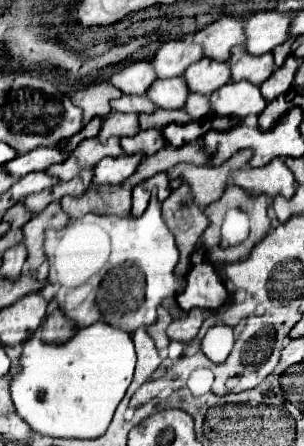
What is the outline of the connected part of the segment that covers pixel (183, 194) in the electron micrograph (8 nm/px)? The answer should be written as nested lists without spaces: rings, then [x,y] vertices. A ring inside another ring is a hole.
[[[186,183],[180,185],[176,191],[172,191],[170,197],[162,203],[162,213],[180,249],[180,261],[176,265],[176,275],[186,275],[190,271],[190,255],[200,235],[208,227],[208,219],[202,213],[202,207],[194,203],[190,185]]]

